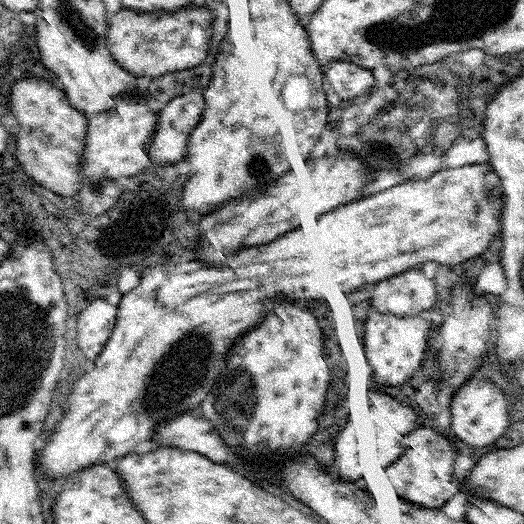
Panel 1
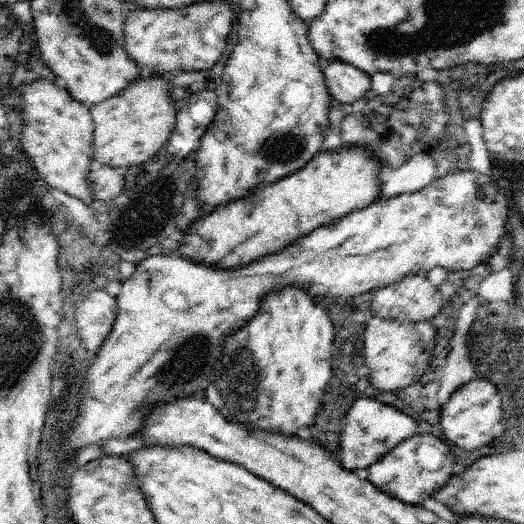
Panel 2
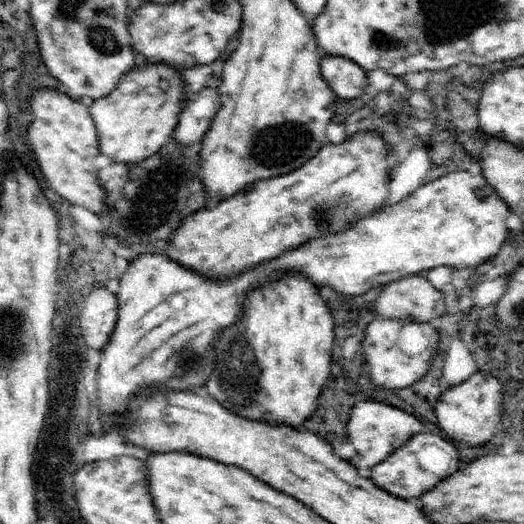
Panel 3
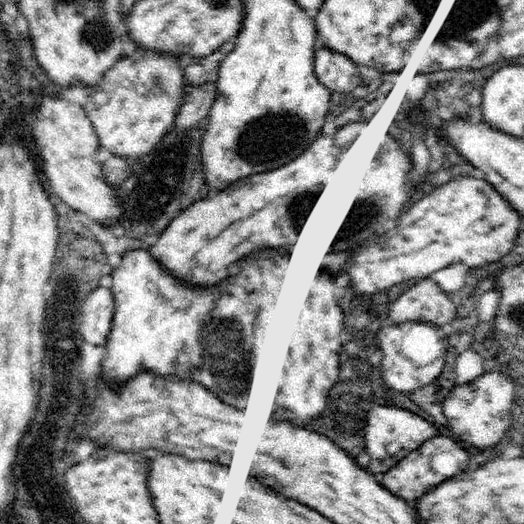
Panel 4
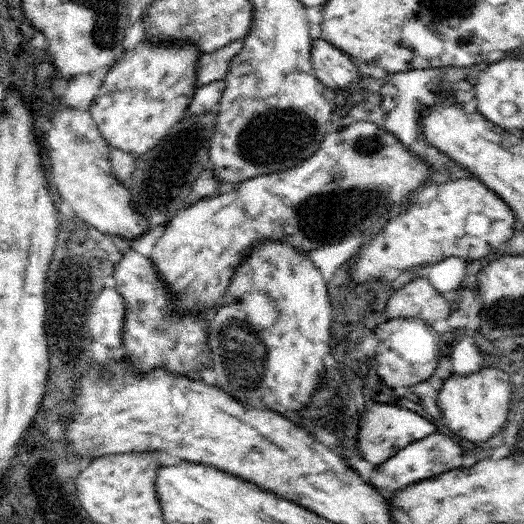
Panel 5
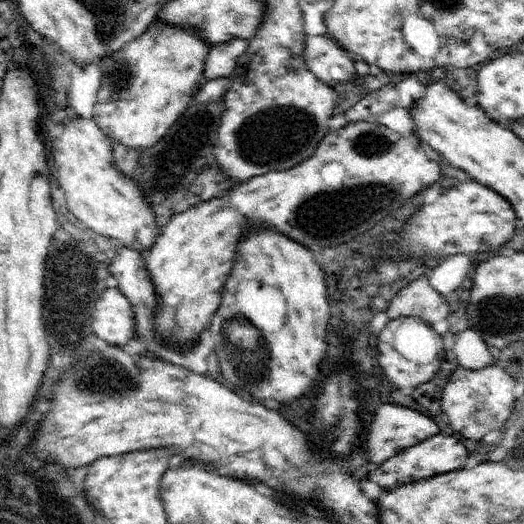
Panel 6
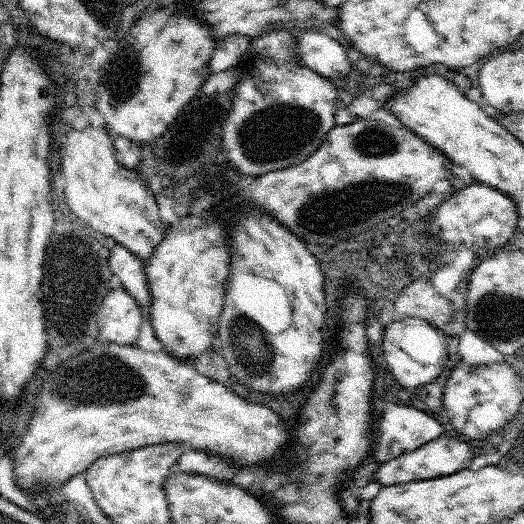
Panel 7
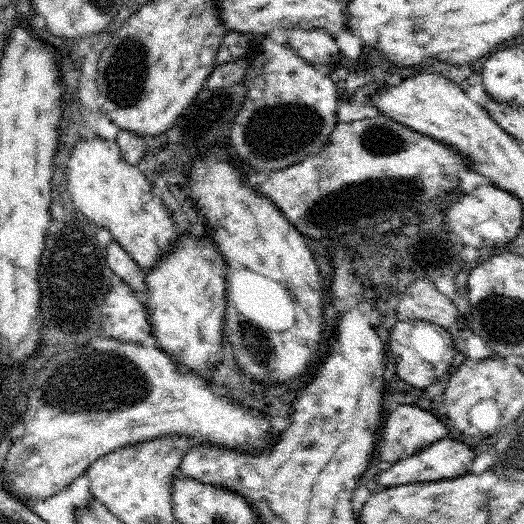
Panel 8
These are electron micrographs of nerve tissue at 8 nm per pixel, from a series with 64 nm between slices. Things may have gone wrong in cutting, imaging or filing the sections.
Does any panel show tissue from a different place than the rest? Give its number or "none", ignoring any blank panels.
none

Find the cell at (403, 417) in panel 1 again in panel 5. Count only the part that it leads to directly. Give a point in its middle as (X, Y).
(387, 429)

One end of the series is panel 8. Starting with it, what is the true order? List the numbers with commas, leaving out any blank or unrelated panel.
8, 7, 6, 5, 4, 3, 2, 1

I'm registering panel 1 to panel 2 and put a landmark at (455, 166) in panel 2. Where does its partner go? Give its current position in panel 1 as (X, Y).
(454, 160)

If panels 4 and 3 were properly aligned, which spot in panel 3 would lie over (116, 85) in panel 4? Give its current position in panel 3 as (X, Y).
(122, 88)

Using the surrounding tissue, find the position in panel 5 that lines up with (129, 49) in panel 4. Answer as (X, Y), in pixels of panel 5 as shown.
(136, 52)

